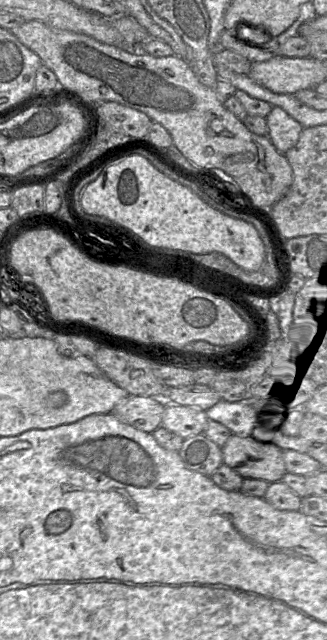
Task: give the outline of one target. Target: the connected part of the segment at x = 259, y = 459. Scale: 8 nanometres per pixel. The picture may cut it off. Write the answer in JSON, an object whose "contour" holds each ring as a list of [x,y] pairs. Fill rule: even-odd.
{"contour":[[[233,434],[222,447],[223,463],[242,476],[279,482],[287,473],[285,450],[279,444],[255,435]]]}

